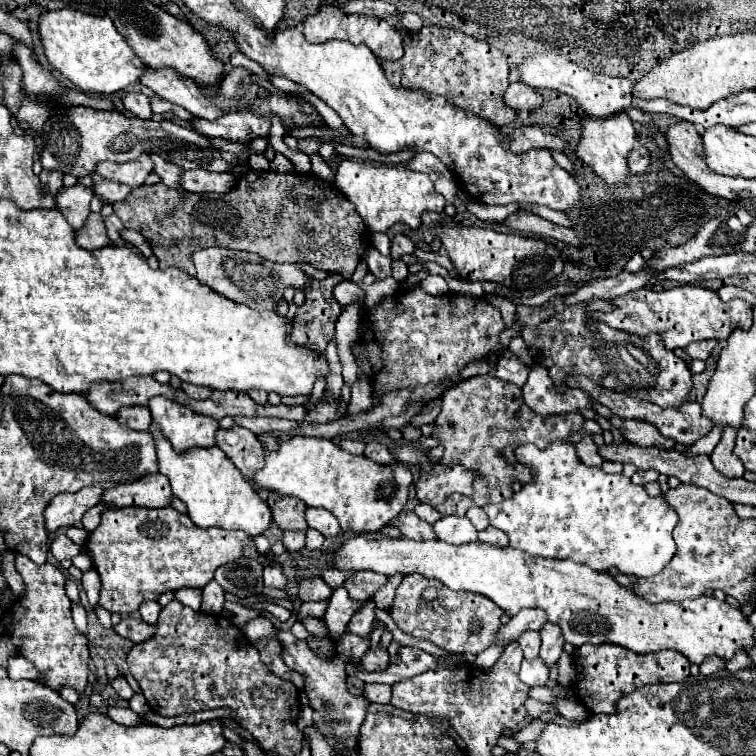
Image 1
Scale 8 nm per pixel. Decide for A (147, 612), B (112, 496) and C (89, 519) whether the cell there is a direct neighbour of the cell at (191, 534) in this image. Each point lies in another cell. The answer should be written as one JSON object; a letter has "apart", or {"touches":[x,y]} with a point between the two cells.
{"A":{"touches":[143,601]},"B":{"touches":[139,506]},"C":{"touches":[99,523]}}

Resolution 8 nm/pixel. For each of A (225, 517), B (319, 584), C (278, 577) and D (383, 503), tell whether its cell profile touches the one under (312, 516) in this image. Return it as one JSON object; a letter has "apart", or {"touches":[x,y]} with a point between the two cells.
{"A":"apart","B":"apart","C":"apart","D":{"touches":[330,513]}}

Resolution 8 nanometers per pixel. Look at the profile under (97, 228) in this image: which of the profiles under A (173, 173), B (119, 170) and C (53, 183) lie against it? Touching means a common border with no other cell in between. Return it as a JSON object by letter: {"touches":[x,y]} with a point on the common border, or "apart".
{"A":"apart","B":"apart","C":"apart"}

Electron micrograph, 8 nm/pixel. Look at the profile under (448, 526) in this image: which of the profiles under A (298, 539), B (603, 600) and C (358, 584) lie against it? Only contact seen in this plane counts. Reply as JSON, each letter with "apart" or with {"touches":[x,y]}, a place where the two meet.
{"A":"apart","B":{"touches":[455,544]},"C":"apart"}

